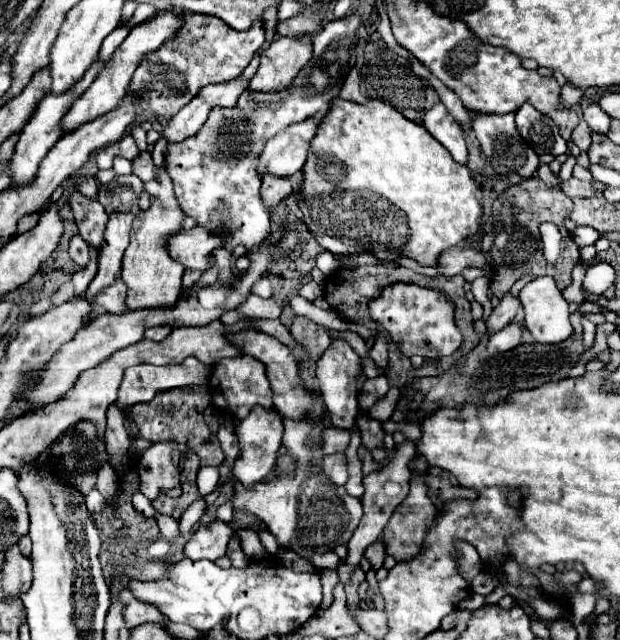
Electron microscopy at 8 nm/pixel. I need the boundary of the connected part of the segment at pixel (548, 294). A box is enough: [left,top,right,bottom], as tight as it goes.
[520,276,572,344]

